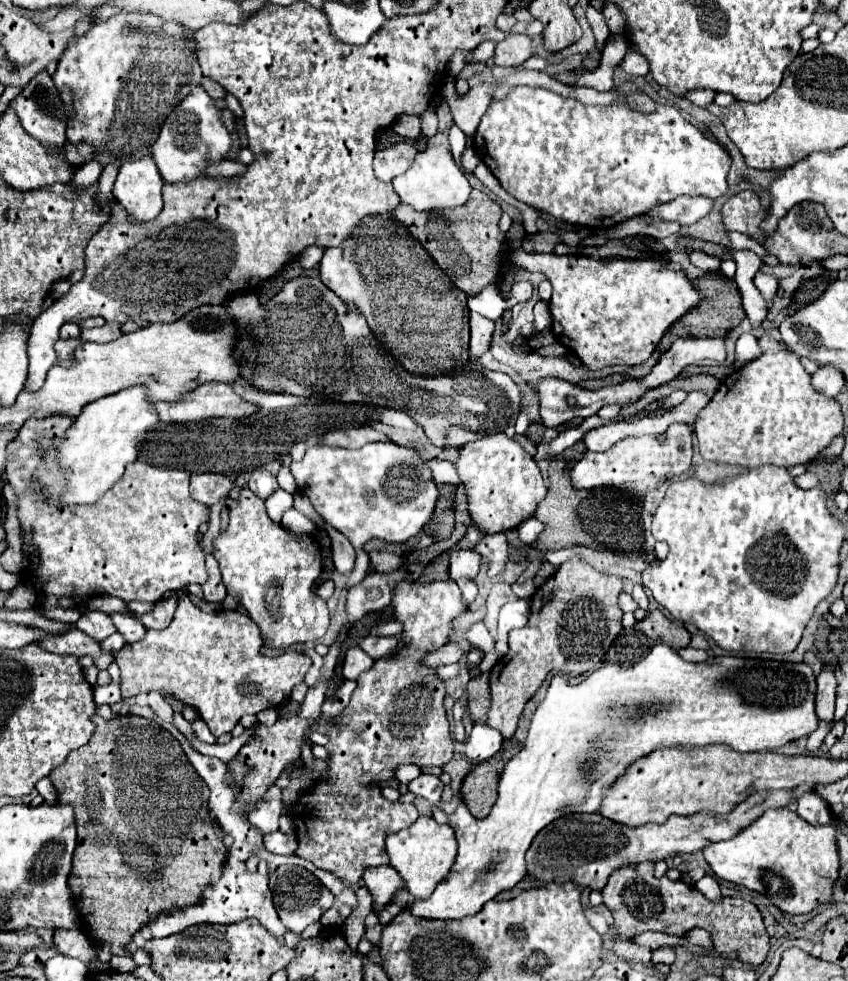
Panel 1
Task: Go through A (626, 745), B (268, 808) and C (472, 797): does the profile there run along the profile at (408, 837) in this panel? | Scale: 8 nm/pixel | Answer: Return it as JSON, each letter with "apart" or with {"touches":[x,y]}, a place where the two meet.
{"A":{"touches":[450,866]},"B":"apart","C":"apart"}

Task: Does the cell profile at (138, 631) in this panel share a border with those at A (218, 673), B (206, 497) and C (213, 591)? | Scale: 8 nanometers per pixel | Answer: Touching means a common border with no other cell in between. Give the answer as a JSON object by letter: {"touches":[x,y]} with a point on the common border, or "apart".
{"A":{"touches":[139,639]},"B":"apart","C":"apart"}

